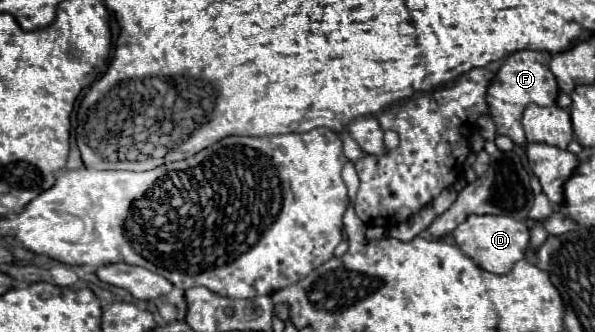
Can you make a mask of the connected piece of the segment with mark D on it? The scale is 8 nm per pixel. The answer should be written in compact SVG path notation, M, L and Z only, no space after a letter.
M470 215L462 225L454 229L456 245L482 269L490 273L510 273L514 263L526 257L530 245L530 229L524 221L508 215Z

